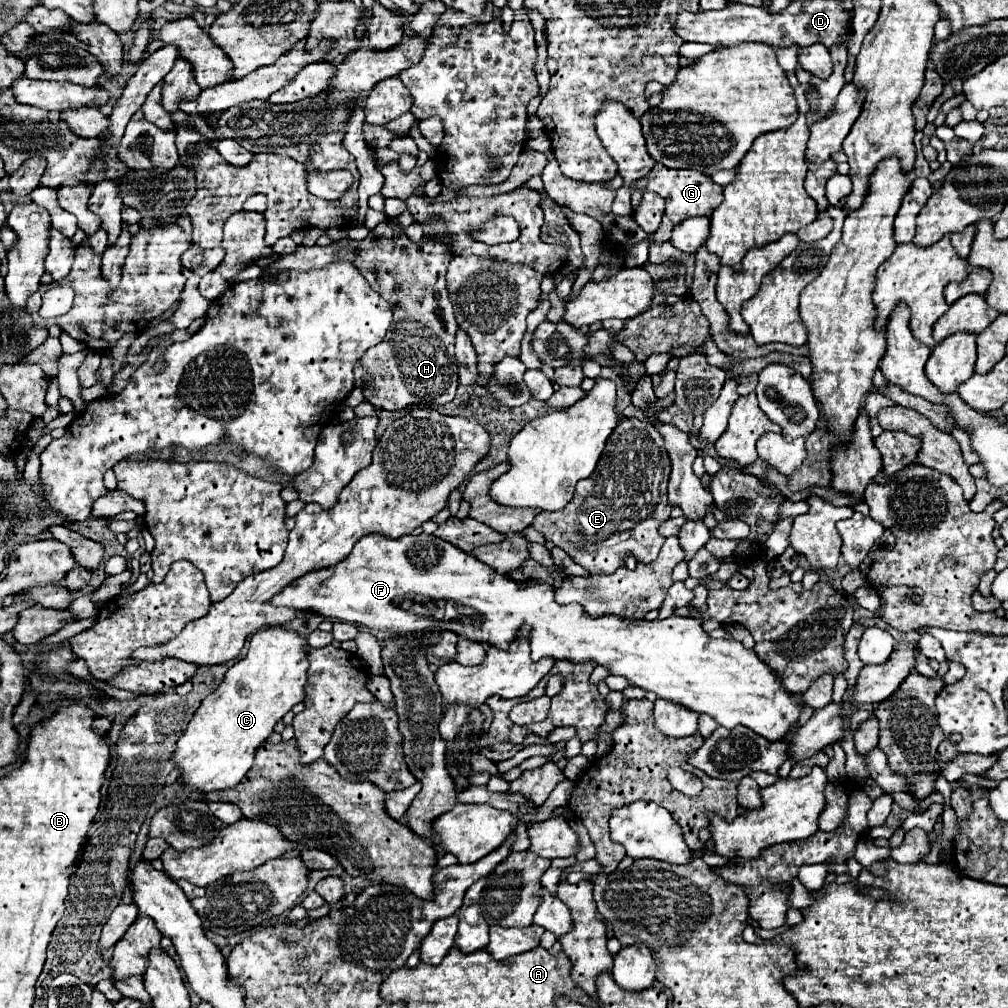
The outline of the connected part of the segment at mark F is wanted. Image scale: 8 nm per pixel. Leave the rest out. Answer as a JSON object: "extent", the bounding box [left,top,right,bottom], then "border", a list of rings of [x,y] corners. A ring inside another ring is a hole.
{"extent":[272,534,802,740],"border":[[[368,534],[356,542],[354,550],[338,562],[334,568],[322,568],[310,574],[304,574],[290,586],[286,586],[280,594],[272,598],[274,606],[288,606],[294,610],[312,610],[328,618],[336,618],[340,622],[354,622],[356,626],[364,626],[368,630],[380,632],[416,632],[426,628],[442,628],[452,630],[460,638],[494,646],[498,650],[506,650],[512,640],[518,638],[522,626],[530,626],[530,656],[532,660],[554,658],[568,660],[574,664],[594,662],[604,666],[614,676],[624,676],[632,686],[640,686],[648,692],[654,692],[658,698],[668,702],[678,702],[688,710],[698,714],[712,716],[720,726],[734,728],[738,724],[754,730],[768,740],[780,740],[788,734],[788,730],[796,724],[802,706],[798,706],[790,692],[782,690],[780,678],[754,654],[754,650],[746,650],[736,640],[714,640],[704,630],[702,624],[694,618],[670,616],[666,620],[626,620],[612,614],[606,616],[590,616],[582,612],[578,604],[558,604],[554,600],[554,590],[550,584],[536,582],[532,586],[522,586],[508,576],[498,574],[472,554],[458,550],[454,544],[440,540],[432,534],[408,534],[402,538],[384,538],[382,534]],[[414,598],[426,598],[430,604],[438,602],[458,602],[460,606],[468,606],[470,610],[444,610],[446,606],[436,606],[436,610],[418,610],[410,602]]]}

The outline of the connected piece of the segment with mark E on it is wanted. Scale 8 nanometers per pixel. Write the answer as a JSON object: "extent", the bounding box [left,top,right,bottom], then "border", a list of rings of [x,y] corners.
{"extent":[532,418,670,574],"border":[[[622,418],[606,442],[606,450],[598,460],[594,474],[578,482],[570,504],[558,512],[540,512],[532,528],[536,528],[546,540],[562,548],[576,564],[586,568],[590,574],[614,574],[624,566],[624,556],[632,554],[638,562],[654,562],[664,536],[658,534],[658,526],[670,518],[670,504],[666,500],[666,482],[670,476],[670,458],[664,450],[662,436],[654,430],[648,420]]]}

